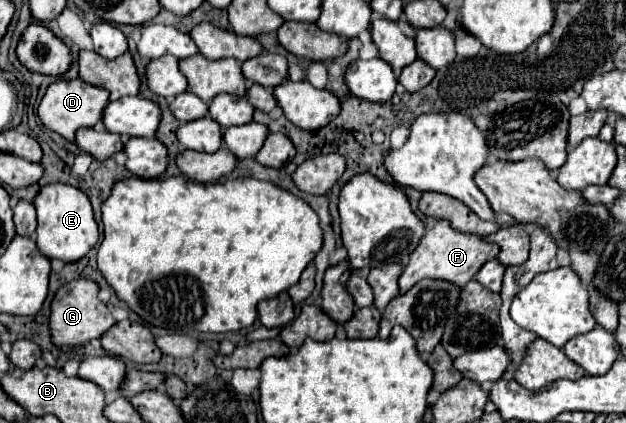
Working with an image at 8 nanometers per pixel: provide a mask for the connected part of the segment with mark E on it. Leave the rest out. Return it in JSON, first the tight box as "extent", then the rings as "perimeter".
{"extent":[34,184,98,262],"perimeter":[[[48,184],[34,198],[34,206],[38,212],[36,244],[38,250],[48,258],[58,258],[62,262],[76,262],[96,244],[98,224],[94,220],[90,200],[80,188],[68,184]]]}

